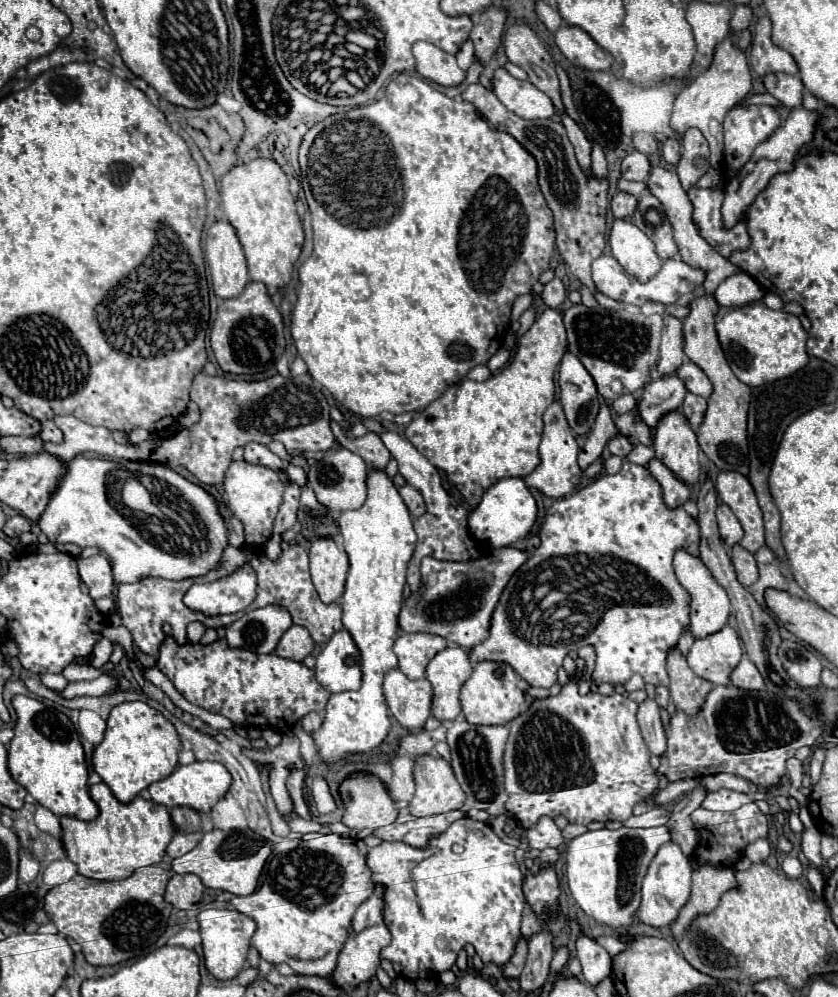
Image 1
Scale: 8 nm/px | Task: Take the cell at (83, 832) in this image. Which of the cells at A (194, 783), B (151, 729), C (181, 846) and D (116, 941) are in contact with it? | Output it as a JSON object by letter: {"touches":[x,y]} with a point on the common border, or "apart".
{"A":{"touches":[159,804]},"B":{"touches":[115,796]},"C":{"touches":[169,843]},"D":{"touches":[107,880]}}

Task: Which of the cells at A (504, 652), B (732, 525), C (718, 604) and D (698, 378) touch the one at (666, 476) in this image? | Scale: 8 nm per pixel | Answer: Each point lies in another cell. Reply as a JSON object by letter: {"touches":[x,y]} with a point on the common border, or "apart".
{"A":{"touches":[661,490]},"B":"apart","C":"apart","D":"apart"}

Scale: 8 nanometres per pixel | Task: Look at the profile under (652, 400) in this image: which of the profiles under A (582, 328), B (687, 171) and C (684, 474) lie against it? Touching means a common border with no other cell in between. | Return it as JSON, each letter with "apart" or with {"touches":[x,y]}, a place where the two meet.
{"A":{"touches":[646,384]},"B":"apart","C":{"touches":[665,414]}}

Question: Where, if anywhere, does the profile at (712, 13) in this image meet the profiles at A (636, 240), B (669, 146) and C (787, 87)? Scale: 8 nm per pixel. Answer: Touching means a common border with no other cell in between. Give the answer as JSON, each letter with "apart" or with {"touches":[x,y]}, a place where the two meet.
{"A":"apart","B":"apart","C":"apart"}

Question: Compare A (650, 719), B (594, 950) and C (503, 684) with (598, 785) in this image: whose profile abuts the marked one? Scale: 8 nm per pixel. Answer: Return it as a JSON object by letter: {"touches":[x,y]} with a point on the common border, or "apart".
{"A":{"touches":[640,731]},"B":"apart","C":{"touches":[515,717]}}

